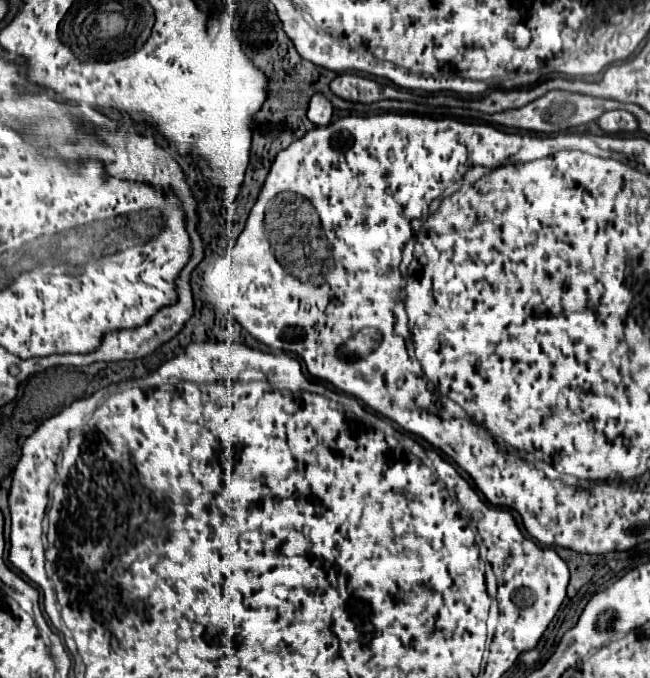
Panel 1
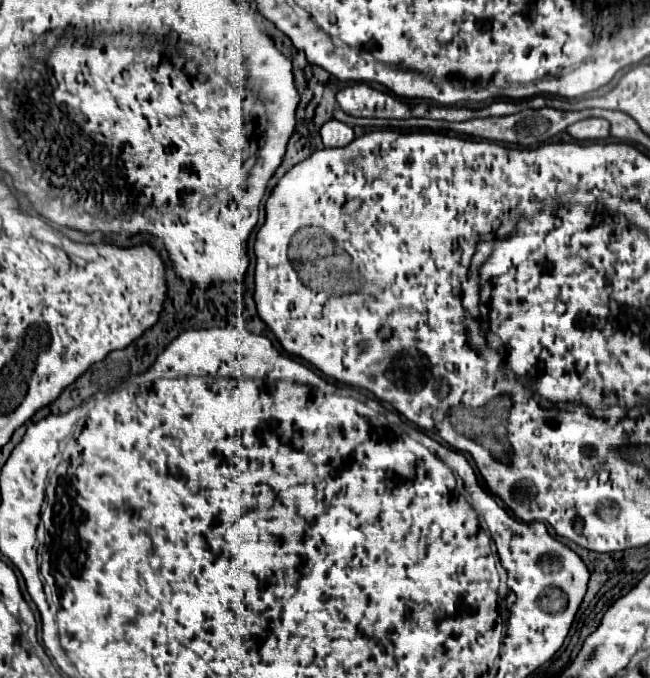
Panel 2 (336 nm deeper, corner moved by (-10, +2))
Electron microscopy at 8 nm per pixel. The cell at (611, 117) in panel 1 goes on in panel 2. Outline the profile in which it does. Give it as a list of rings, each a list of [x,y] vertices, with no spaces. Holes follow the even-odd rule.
[[[588,118],[572,124],[568,128],[568,134],[578,140],[606,140],[610,138],[610,126],[604,118]]]

